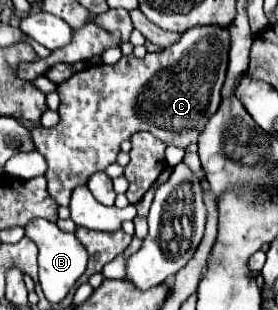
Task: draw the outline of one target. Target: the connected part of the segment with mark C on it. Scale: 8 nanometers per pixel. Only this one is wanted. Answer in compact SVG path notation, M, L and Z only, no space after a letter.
M196 25L184 31L182 37L172 43L172 47L166 47L158 53L146 53L146 57L142 59L138 59L134 53L122 55L116 65L92 65L84 71L74 73L68 81L58 85L60 123L52 129L32 129L34 145L48 161L48 193L60 205L68 207L72 191L80 185L86 185L90 175L94 175L96 171L104 171L110 163L114 163L120 153L120 143L130 139L138 131L148 131L154 137L162 139L166 145L188 147L190 143L196 143L206 121L216 113L220 105L220 89L228 67L228 49L228 27Z

